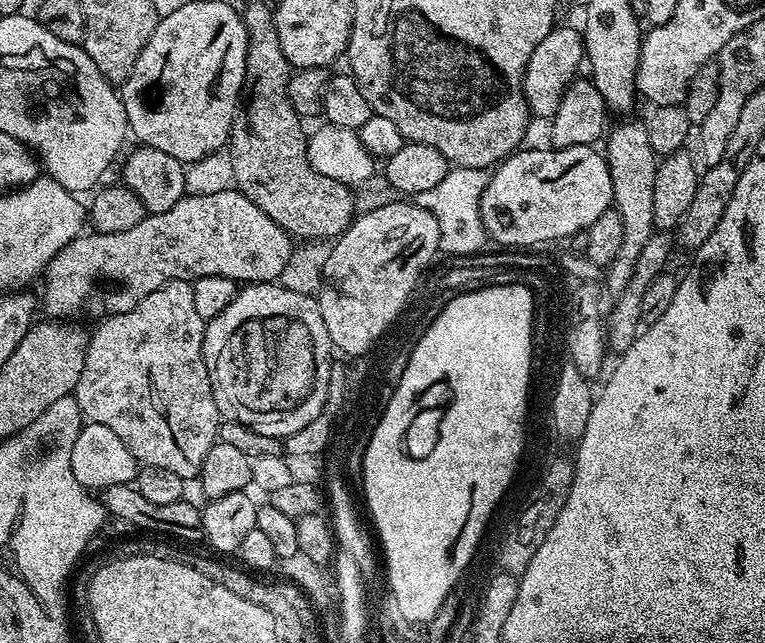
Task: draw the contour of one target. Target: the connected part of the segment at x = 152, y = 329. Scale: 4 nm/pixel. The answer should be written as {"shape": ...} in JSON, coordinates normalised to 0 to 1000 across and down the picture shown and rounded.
{"shape":[[[224,435],[201,451],[201,457],[191,457],[180,476],[137,493],[125,512],[119,512],[107,588],[102,588],[97,611],[106,649],[123,659],[144,663],[184,723],[212,725],[212,731],[222,731],[243,750],[255,748],[264,719],[269,719],[269,706],[275,706],[275,694],[284,689],[290,649],[280,625],[267,561],[269,498],[259,491],[250,440]]]}

